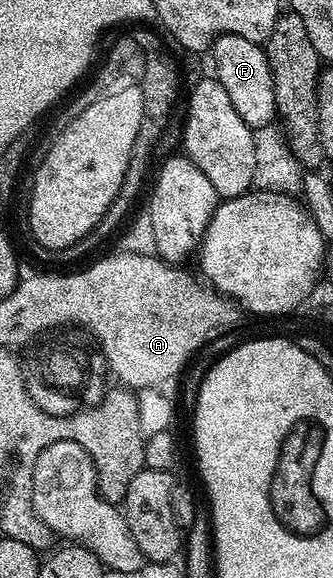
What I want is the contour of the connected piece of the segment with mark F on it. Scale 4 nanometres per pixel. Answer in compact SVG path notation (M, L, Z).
M222 34L213 41L211 51L217 60L215 79L225 88L241 120L252 130L272 125L277 116L275 89L264 47L258 42L246 40L243 36Z

